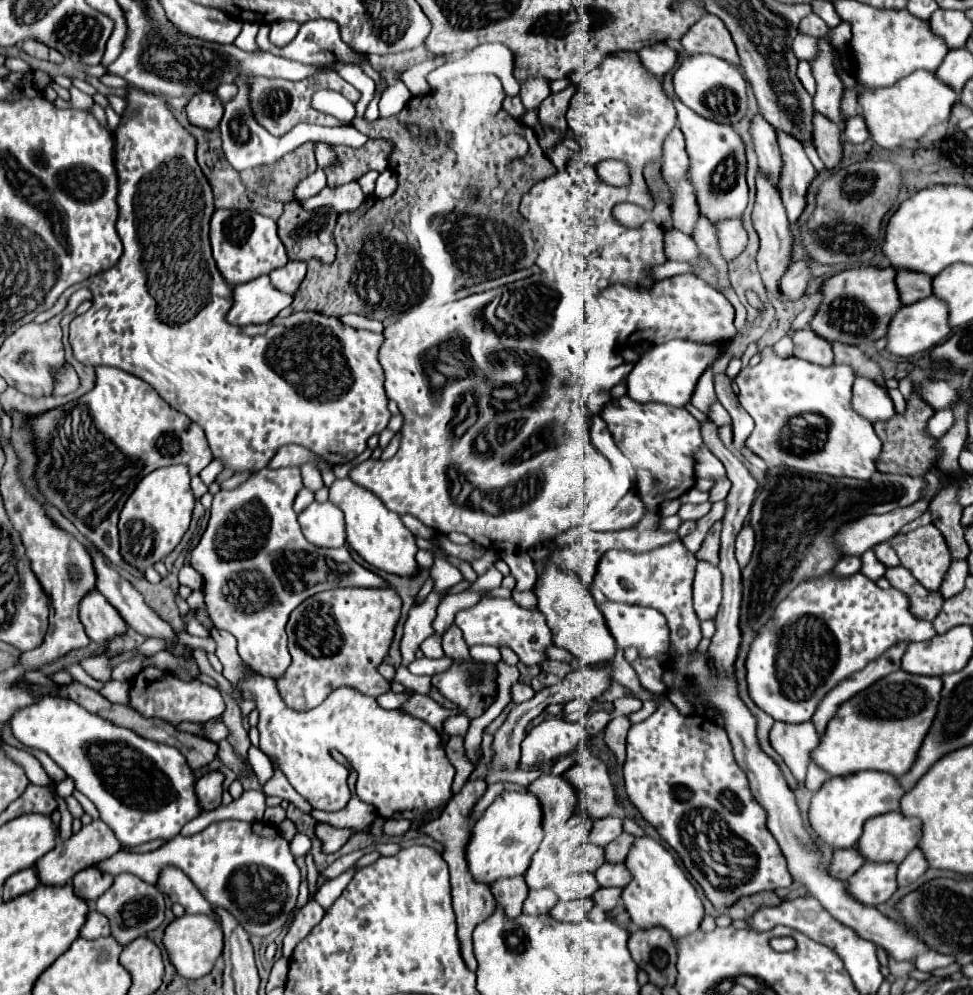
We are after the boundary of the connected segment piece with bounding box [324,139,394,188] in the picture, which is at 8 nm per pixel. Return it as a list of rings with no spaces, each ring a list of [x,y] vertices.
[[[368,139],[368,143],[362,149],[336,145],[334,151],[340,163],[324,169],[327,185],[332,188],[356,181],[370,169],[374,171],[388,169],[388,159],[394,153],[394,145],[386,139]]]

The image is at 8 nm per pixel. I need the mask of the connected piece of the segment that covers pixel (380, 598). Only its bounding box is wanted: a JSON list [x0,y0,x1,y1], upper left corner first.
[276,589,402,711]

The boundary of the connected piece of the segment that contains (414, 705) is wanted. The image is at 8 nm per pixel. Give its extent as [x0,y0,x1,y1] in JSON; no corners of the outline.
[402,693,458,735]

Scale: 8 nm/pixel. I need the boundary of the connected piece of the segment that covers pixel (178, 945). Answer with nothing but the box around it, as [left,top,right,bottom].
[162,915,222,979]

